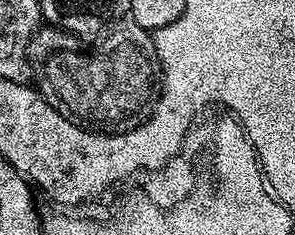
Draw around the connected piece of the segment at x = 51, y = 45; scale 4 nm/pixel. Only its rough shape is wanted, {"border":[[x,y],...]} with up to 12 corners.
{"border":[[118,21],[109,54],[56,28],[29,48],[42,96],[65,117],[120,131],[161,80],[152,33]]}

